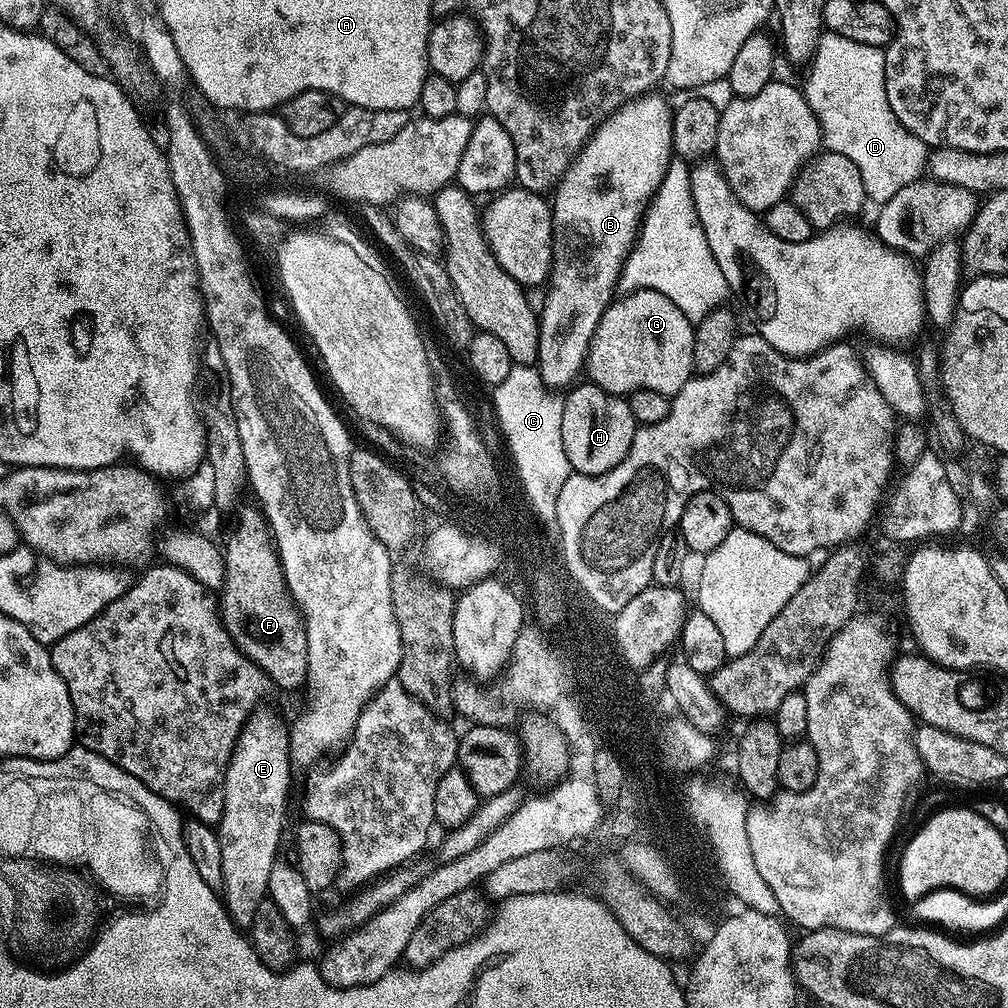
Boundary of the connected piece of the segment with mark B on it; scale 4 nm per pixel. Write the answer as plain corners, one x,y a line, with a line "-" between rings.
645,94
636,97
635,100
628,100
622,105
618,111
607,116
601,124
596,125
595,132
588,137
583,148
576,153
572,164
564,171
564,177
560,179
559,184
554,189
554,195
551,197
550,207
552,209
552,270
546,281
547,296
544,300
544,308
539,311
538,319
540,322
540,333
538,334
538,358
536,364
540,371
542,379
549,386
556,384
571,385
577,379
576,375
581,375
582,369
585,367
588,359
588,344
592,340
594,330
598,326
598,322
602,318
602,314
608,309
608,305
614,299
612,287
617,287
620,284
620,273
624,270
624,264
628,261
628,256
631,255
633,247
638,237
638,229
644,219
644,214
648,210
649,204
652,202
656,191
660,189
668,164
674,159
672,150
672,113
673,105
667,99
664,100
657,94

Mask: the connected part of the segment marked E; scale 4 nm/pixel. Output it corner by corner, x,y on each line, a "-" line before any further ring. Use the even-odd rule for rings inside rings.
253,710
245,718
232,747
232,756
228,759
228,768
224,772
224,809
220,815
218,831
222,846
222,874
224,886
222,903
231,917
232,923
240,930
251,929
254,913
268,895
270,866
278,859
276,852
280,848
280,835
284,832
284,814
288,810
288,787
292,784
294,765
288,754
288,734
290,728
276,712

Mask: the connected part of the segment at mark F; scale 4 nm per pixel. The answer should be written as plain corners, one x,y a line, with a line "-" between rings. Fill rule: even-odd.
257,507
241,514
236,536
229,538
223,553
225,584
218,596
220,621
242,655
253,660
271,683
273,680
280,688
301,687
308,677
303,621
288,595
280,557
265,532

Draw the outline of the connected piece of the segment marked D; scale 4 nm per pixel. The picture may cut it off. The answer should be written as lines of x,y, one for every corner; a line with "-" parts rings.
828,30
820,37
808,71
808,81
802,84
802,91
820,123
823,147
850,158
850,162
858,166
864,195
869,201
885,204
898,190
925,175
930,153
928,145
898,122
886,98
884,48
863,45

